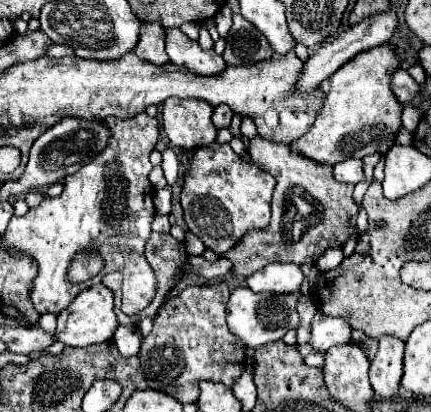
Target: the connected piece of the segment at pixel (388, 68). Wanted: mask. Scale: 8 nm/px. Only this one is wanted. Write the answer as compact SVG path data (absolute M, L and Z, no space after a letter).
M385 43L363 51L355 59L341 65L321 83L321 89L327 93L327 97L313 127L301 139L291 143L291 147L313 161L329 165L347 157L363 159L371 153L381 153L381 157L385 157L403 127L403 105L397 101L391 89L391 77L397 69L401 69L401 63L403 57L395 53L391 43Z

